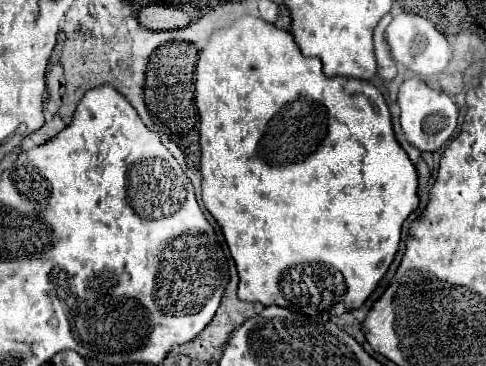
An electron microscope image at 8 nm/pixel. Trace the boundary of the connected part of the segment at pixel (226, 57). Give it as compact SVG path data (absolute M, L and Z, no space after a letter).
M240 17L236 19L230 27L226 29L218 29L210 35L206 47L200 51L198 55L198 63L196 63L196 71L194 71L194 77L196 77L196 95L194 95L194 101L196 101L196 107L198 107L198 115L200 116L199 122L199 136L200 147L202 147L202 157L200 157L200 171L202 171L202 201L204 201L204 207L212 213L212 217L216 219L216 223L220 225L224 237L226 237L226 243L228 243L228 249L236 261L236 267L238 267L238 275L240 275L240 287L238 287L238 297L242 301L252 301L252 303L262 303L262 305L280 305L280 307L286 307L286 309L292 309L292 311L298 311L298 313L306 313L306 315L320 315L320 313L330 313L330 315L342 315L344 311L352 311L352 309L358 309L364 305L364 301L370 297L370 293L376 289L376 285L380 283L380 279L386 275L396 251L398 251L398 243L400 243L400 233L402 233L402 223L408 219L410 213L414 213L418 207L420 207L420 199L418 199L418 173L416 173L416 167L412 165L412 161L408 159L406 151L402 149L402 145L396 141L396 135L394 135L394 129L392 129L392 121L390 121L390 109L382 97L382 93L370 83L370 81L360 81L360 79L352 79L352 77L326 77L324 71L322 71L322 61L318 57L304 57L298 47L294 45L294 41L290 39L290 33L278 29L276 25L272 23L266 23L264 19L256 19L256 17Z

